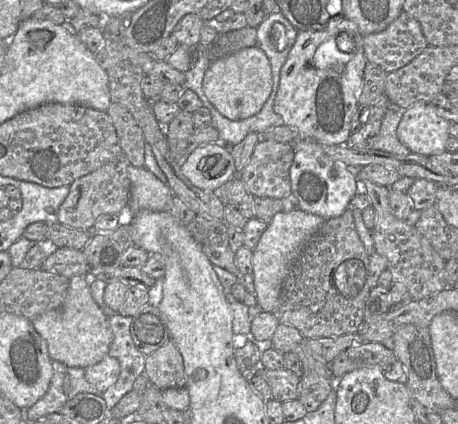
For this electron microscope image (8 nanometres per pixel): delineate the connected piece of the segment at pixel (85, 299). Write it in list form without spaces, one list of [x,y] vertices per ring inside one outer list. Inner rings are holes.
[[[71,277],[62,305],[38,316],[32,323],[37,333],[45,340],[51,360],[69,367],[87,368],[100,362],[108,354],[113,340],[109,319],[91,295],[89,277]]]

